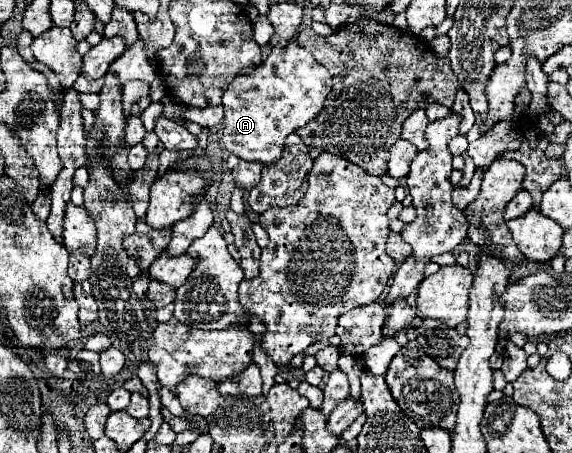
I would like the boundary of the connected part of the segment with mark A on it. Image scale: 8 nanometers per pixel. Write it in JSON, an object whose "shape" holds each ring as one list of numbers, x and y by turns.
{"shape":[[287,41,281,45,275,45,267,57,265,63,261,63,253,75,237,75,233,83,227,87,223,95,223,107,225,107,225,119,223,119,223,145,229,153,237,155,245,161,259,161,263,165,275,163,283,151,283,141,289,133,293,133,297,127,307,125,311,119,317,117,317,113,323,109,323,103,331,91,331,75,329,71,315,61,315,57,299,47,295,41]]}

